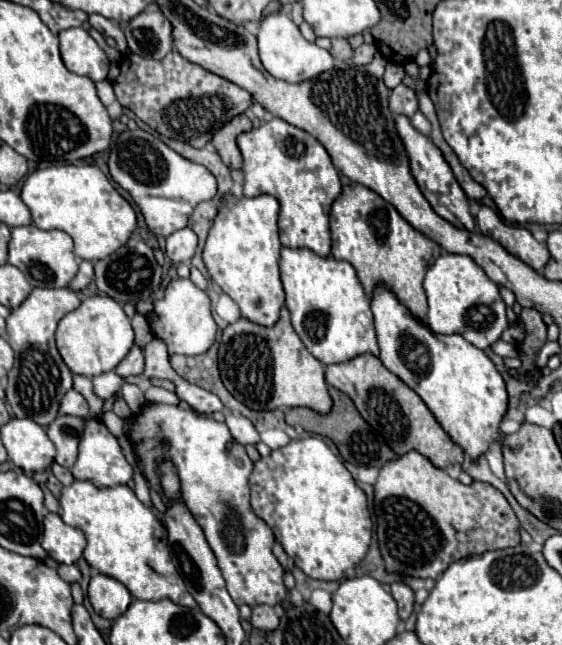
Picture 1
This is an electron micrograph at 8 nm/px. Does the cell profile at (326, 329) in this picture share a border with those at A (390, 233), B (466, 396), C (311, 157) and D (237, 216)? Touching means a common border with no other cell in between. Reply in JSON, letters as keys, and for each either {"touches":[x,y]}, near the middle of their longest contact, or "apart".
{"A":{"touches":[355,272]},"B":{"touches":[374,326]},"C":{"touches":[307,248]},"D":{"touches":[280,276]}}

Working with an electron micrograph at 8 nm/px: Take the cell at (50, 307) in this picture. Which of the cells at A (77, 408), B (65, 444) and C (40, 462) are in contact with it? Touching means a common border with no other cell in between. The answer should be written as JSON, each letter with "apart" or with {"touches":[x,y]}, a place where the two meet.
{"A":{"touches":[61,399]},"B":{"touches":[51,421]},"C":{"touches":[31,420]}}

